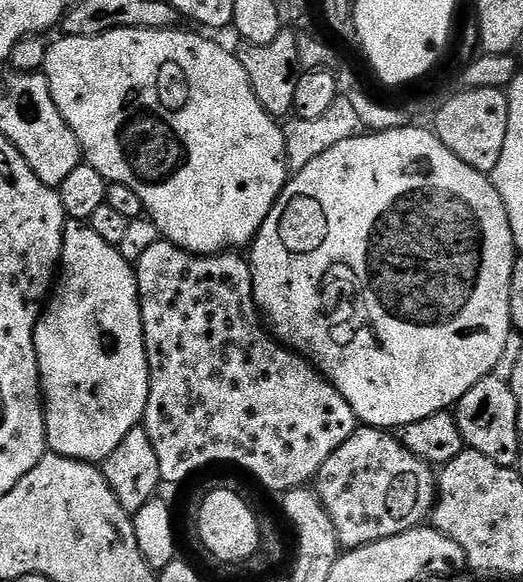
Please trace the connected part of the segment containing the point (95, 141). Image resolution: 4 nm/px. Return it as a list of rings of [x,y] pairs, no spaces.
[[[136,27],[135,29],[111,29],[95,37],[65,35],[58,43],[55,41],[49,43],[43,73],[49,79],[51,97],[59,113],[63,113],[63,121],[71,125],[79,141],[84,162],[99,169],[101,176],[109,183],[128,185],[134,193],[138,194],[145,206],[145,215],[153,220],[157,227],[157,234],[162,240],[196,255],[233,253],[238,249],[248,248],[252,244],[263,221],[267,221],[275,201],[281,196],[281,190],[291,178],[284,130],[274,116],[265,112],[259,97],[255,97],[255,89],[247,77],[247,69],[243,69],[243,65],[232,50],[228,51],[227,48],[220,47],[215,40],[208,39],[205,35],[181,30],[156,31]]]

